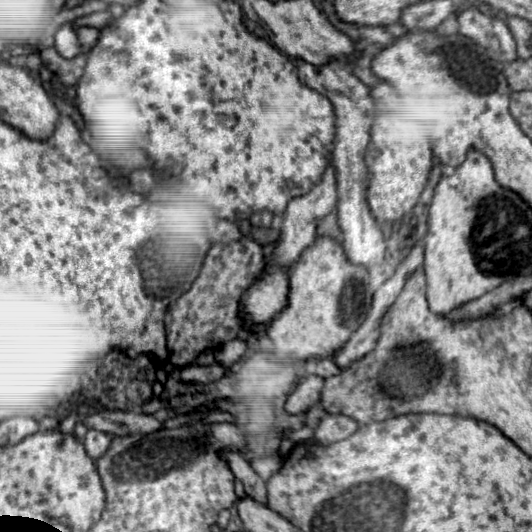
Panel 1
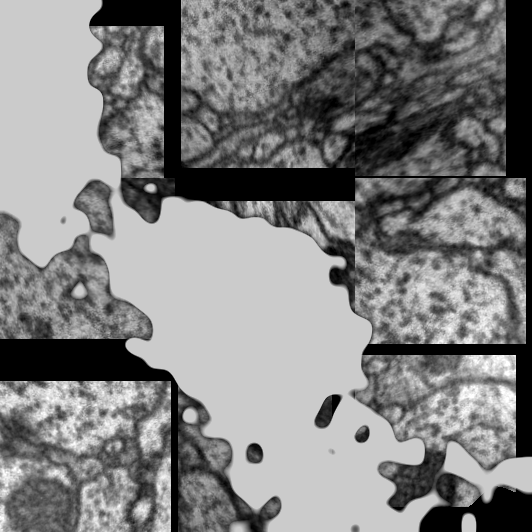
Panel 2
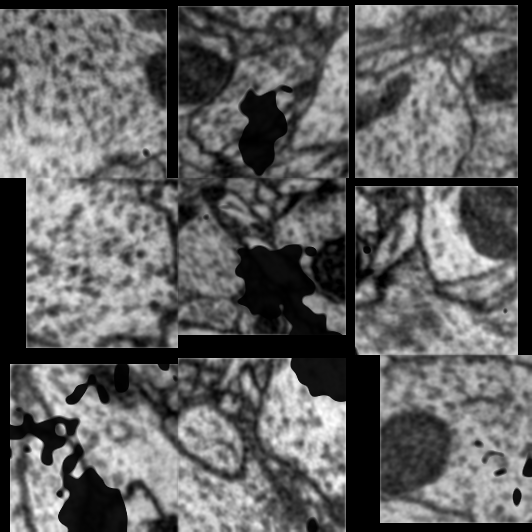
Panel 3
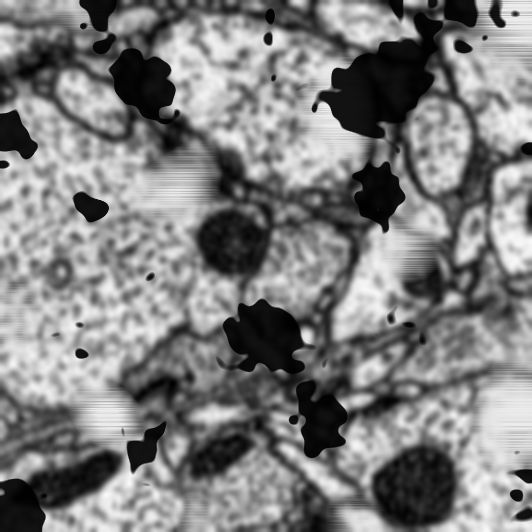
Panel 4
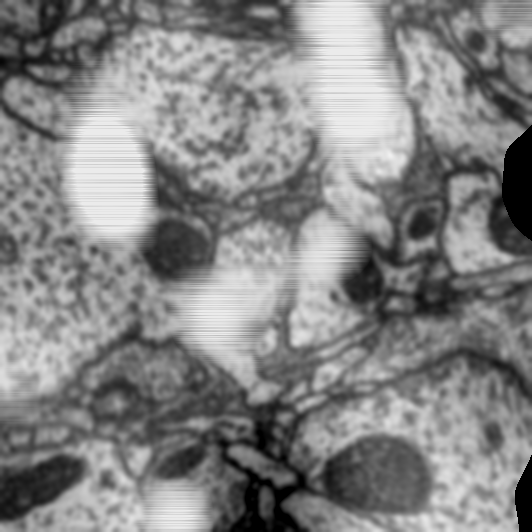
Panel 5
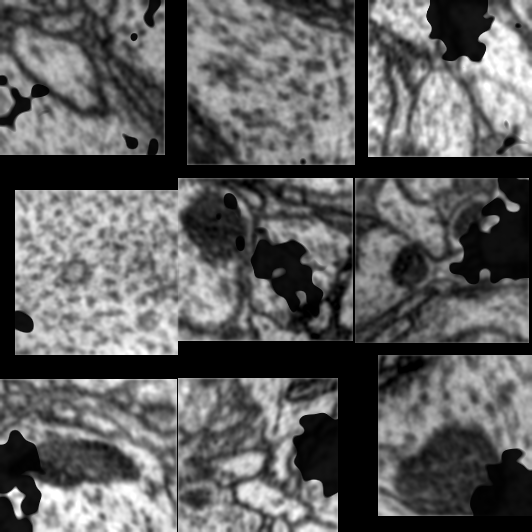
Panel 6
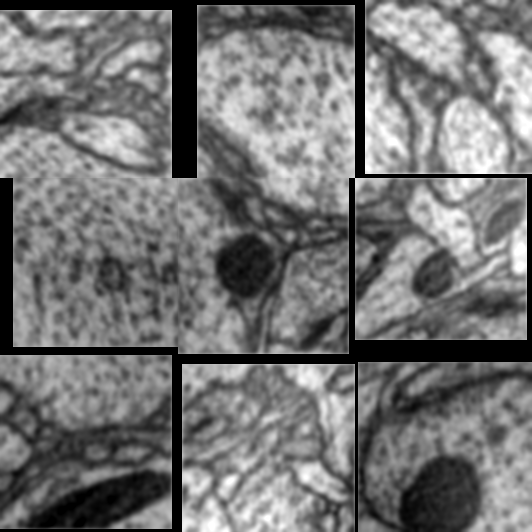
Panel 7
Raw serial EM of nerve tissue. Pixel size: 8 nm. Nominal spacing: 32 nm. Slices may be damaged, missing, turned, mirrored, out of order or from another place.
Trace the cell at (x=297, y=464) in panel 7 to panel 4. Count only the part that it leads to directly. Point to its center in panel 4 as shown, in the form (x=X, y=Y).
(x=336, y=488)

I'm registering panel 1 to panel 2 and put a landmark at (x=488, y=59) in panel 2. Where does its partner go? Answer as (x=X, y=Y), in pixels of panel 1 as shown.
(x=237, y=398)

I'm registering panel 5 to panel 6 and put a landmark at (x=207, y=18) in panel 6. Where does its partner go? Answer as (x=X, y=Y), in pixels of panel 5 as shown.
(x=156, y=62)

